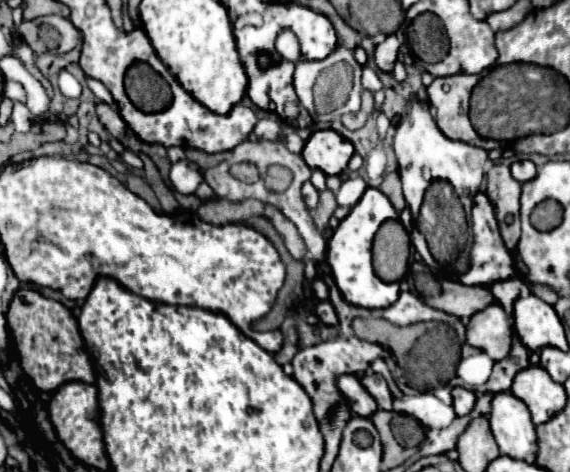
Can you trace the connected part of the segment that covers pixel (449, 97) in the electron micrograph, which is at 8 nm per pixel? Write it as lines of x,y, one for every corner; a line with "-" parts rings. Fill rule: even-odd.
453,74
453,76
447,76
447,78
435,78
433,84
427,88
427,94
429,94
429,102
431,106
435,106
437,114
435,114
435,122
437,126
441,128
441,132
451,138
451,140
461,140
461,142
467,142
467,144
473,144
473,146
479,146
483,150
491,150
497,146
497,142
493,140
483,140
473,128
471,128
471,122
467,118
467,110
469,110
469,96
471,96
471,90
475,88
475,84
483,78
483,74

